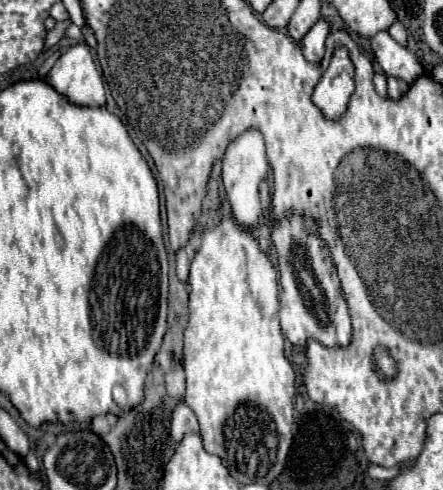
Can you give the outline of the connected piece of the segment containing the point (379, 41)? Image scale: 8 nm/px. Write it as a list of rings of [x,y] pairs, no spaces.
[[[380,31],[376,33],[372,39],[370,39],[370,47],[374,51],[374,57],[376,61],[380,63],[380,67],[384,69],[386,75],[392,75],[392,77],[400,77],[404,79],[406,83],[412,83],[416,81],[416,77],[422,75],[422,69],[420,65],[416,63],[414,55],[398,45],[390,35],[388,31]]]

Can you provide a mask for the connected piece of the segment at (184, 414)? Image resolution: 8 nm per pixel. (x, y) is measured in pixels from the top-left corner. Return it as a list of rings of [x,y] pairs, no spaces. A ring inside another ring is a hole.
[[[180,401],[172,413],[172,425],[170,425],[170,435],[174,439],[174,443],[178,443],[186,433],[198,431],[198,419],[194,415],[194,411]]]

